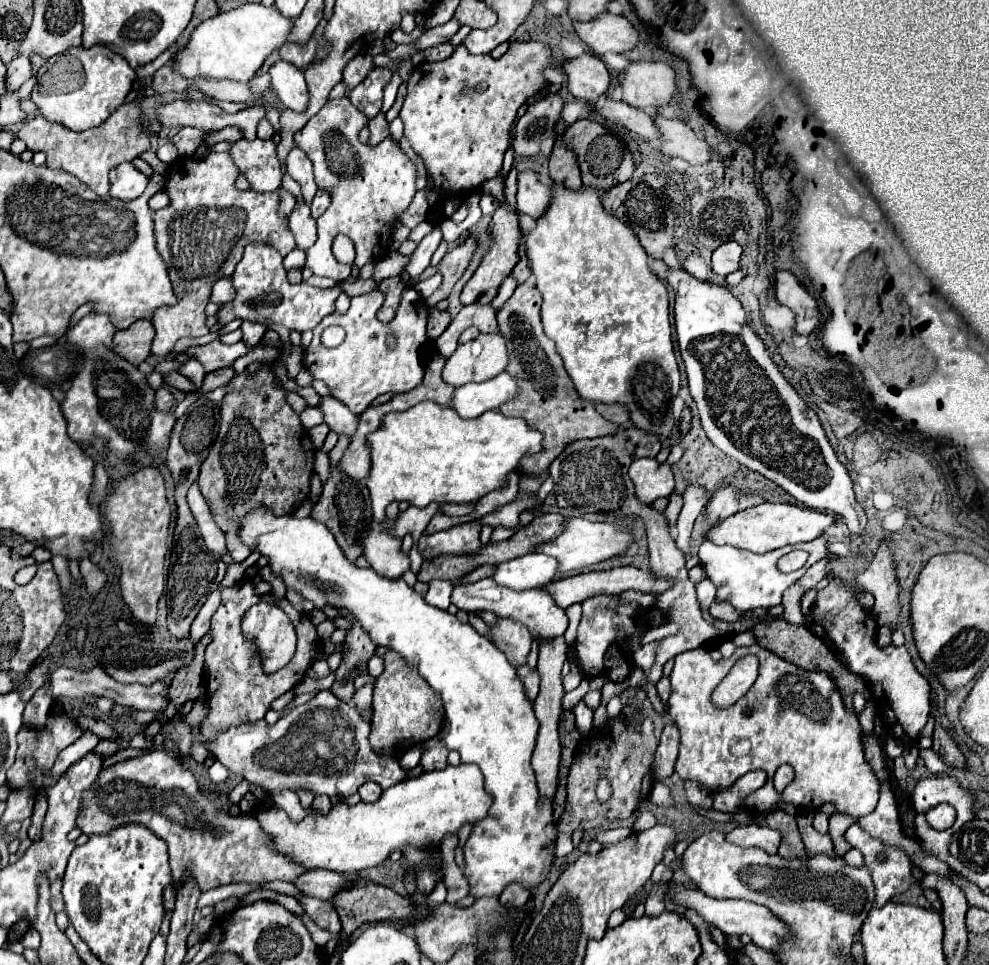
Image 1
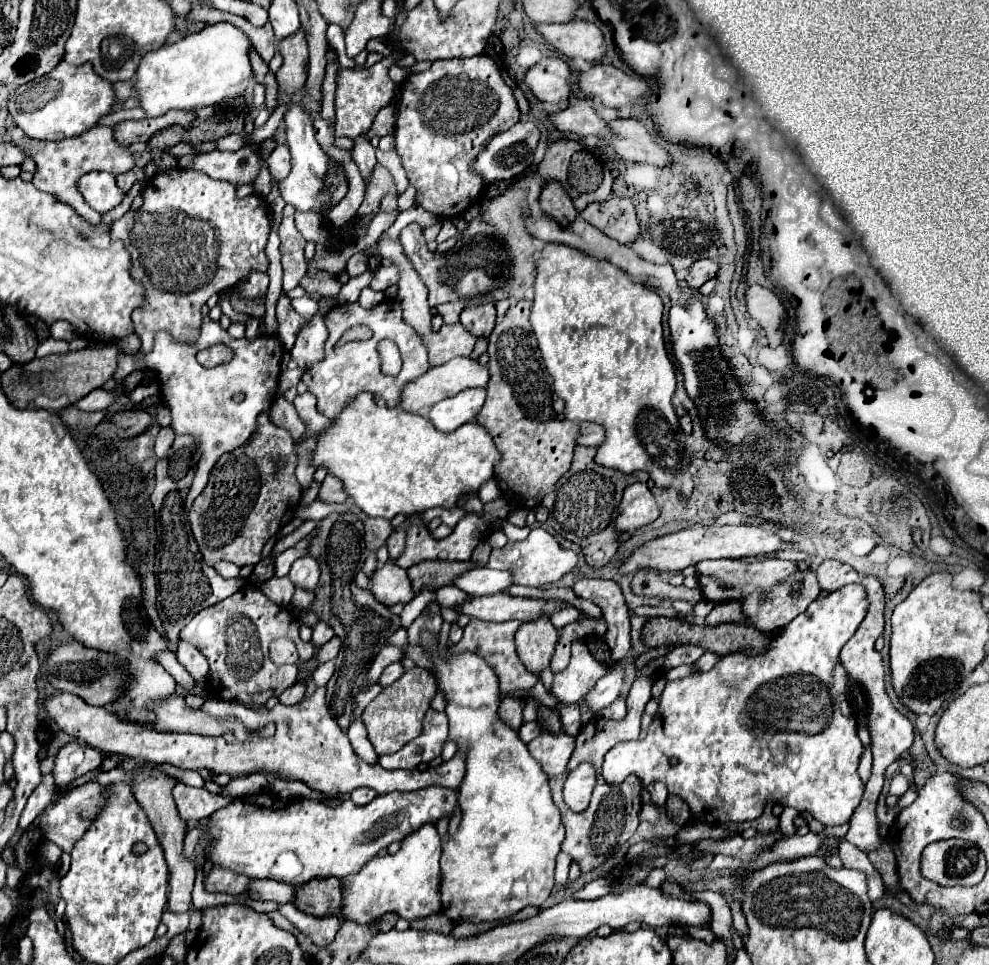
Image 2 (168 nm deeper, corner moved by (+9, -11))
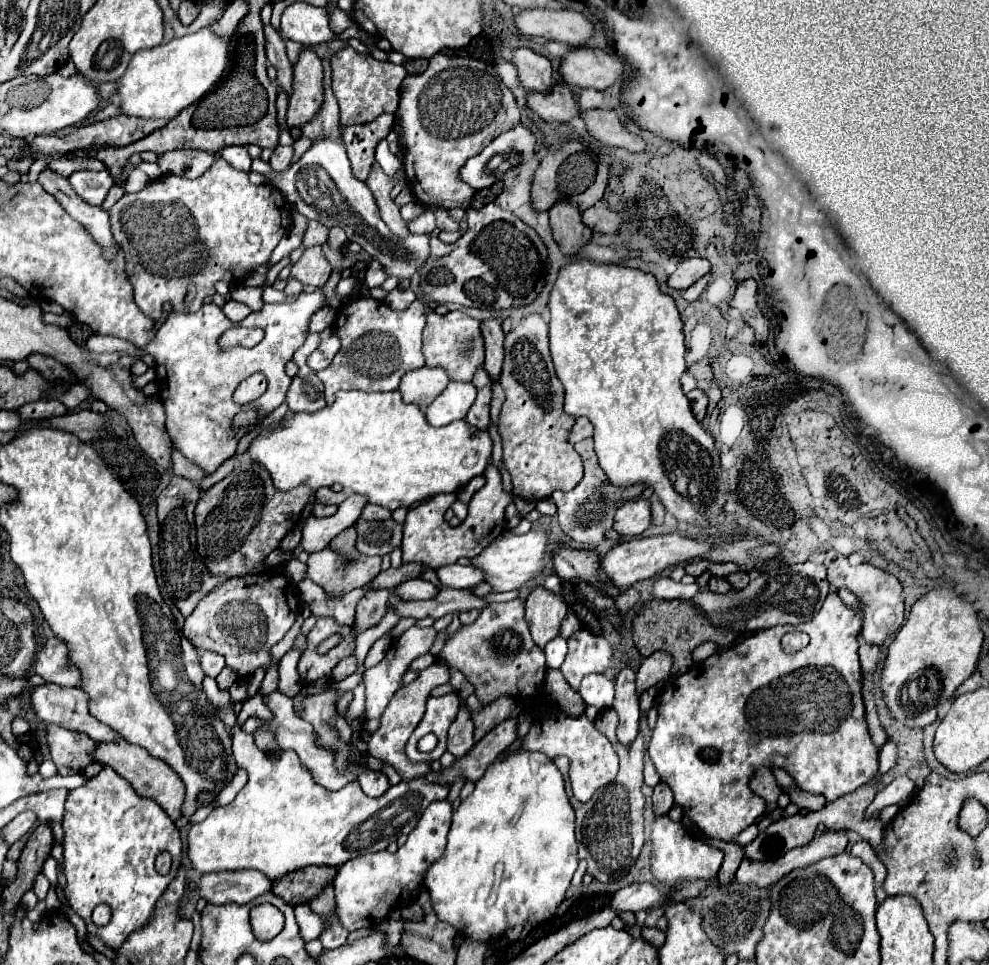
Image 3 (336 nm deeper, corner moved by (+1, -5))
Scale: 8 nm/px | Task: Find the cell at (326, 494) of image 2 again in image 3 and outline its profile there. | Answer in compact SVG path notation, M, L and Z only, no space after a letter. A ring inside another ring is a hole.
M322 487L322 489L316 491L316 501L320 501L322 505L340 505L346 497L348 497L348 495L346 495L344 491L334 493L334 491L328 489L328 487Z

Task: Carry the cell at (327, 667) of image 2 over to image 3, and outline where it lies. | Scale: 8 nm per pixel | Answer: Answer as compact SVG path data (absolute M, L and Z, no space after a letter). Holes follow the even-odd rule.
M350 655L350 657L342 659L342 661L336 665L336 669L332 671L332 679L334 679L334 681L342 681L342 679L346 679L348 675L356 673L356 669L358 669L358 659L356 659L354 655Z

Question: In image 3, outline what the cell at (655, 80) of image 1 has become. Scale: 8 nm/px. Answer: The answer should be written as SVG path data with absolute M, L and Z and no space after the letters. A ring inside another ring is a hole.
M574 47L560 63L560 77L574 87L606 89L622 75L622 63L596 47Z

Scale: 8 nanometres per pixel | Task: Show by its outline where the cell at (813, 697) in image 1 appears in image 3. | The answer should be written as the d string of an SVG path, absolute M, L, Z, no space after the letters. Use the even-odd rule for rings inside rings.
M830 593L810 623L762 629L734 649L712 655L678 677L672 699L658 711L648 753L660 779L672 789L676 805L680 805L708 837L732 841L766 813L764 799L754 795L748 787L750 775L760 765L774 765L788 771L800 789L822 793L828 801L866 785L878 773L878 751L870 739L864 717L862 673L858 661L860 629L862 609L852 611L842 603L838 593ZM786 631L808 633L808 647L786 655L780 647L780 639Z

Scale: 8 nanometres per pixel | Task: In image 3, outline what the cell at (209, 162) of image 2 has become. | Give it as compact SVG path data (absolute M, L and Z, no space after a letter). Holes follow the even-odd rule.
M182 149L182 151L168 151L158 155L158 167L162 175L182 175L182 177L198 177L202 175L214 161L216 157L206 153L206 151L192 151L192 149Z

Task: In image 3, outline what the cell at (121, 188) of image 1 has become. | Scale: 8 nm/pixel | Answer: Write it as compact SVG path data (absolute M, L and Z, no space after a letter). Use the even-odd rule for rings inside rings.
M76 171L68 177L72 189L90 205L100 205L114 185L108 171Z

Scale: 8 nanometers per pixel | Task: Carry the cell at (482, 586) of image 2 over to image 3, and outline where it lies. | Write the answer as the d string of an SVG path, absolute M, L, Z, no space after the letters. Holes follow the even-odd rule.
M444 565L444 567L438 567L436 569L436 577L440 581L442 587L474 587L476 583L484 581L484 573L476 567L464 567L464 565ZM456 583L474 583L474 585L456 585Z

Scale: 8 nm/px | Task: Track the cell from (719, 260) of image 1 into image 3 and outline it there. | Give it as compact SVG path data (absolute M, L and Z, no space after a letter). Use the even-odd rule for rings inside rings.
M702 257L696 259L686 259L678 265L678 269L668 277L668 287L670 289L688 289L694 281L698 281L702 275L710 271L710 263Z

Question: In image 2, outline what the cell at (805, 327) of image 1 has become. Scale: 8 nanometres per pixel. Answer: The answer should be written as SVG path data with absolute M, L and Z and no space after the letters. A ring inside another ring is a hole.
M752 285L746 291L746 311L764 329L770 347L782 345L786 333L782 331L780 325L782 325L786 309L774 291L770 291L762 285Z

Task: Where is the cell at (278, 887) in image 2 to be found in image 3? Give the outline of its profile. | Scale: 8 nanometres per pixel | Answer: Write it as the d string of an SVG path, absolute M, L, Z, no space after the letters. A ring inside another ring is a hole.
M240 869L240 871L216 871L206 873L200 879L200 897L214 905L238 903L246 905L258 895L268 893L272 887L272 879L262 875L260 871Z

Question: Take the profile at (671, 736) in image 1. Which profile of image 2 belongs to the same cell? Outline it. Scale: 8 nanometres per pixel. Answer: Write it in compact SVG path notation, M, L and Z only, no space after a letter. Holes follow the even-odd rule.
M654 781L654 783L650 783L646 789L648 789L648 793L652 795L652 801L654 801L656 805L664 805L664 801L666 801L666 797L668 797L668 789L666 789L666 785Z

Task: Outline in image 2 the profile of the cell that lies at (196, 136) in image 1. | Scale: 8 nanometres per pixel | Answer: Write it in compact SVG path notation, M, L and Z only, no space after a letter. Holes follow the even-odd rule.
M230 133L226 137L220 137L215 142L216 148L221 151L236 151L236 149L242 149L242 137L238 133Z

